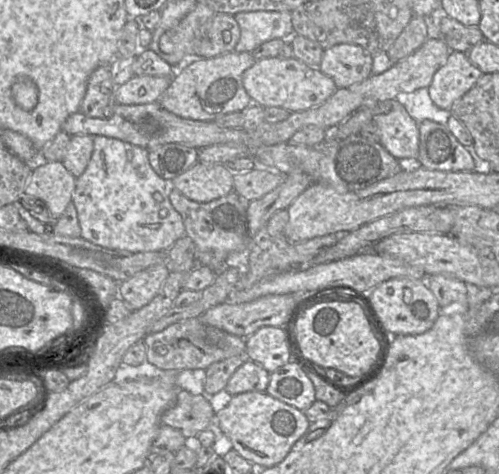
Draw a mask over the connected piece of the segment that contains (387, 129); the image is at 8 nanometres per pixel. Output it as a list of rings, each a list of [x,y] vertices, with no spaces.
[[[395,99],[392,108],[377,114],[372,121],[379,135],[379,143],[401,163],[417,162],[419,153],[418,124],[405,107]]]

